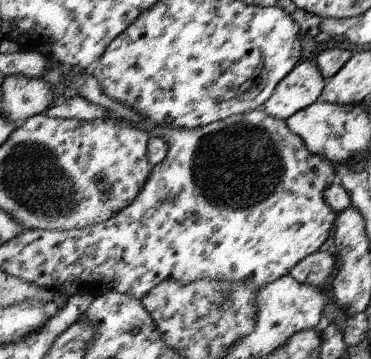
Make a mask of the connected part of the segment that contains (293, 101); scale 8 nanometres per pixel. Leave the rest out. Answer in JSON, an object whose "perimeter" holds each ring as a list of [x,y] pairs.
{"perimeter":[[[315,60],[301,61],[277,86],[275,94],[263,108],[287,122],[290,116],[318,100],[327,81]]]}

